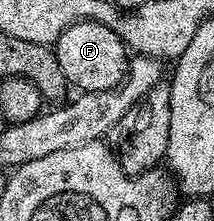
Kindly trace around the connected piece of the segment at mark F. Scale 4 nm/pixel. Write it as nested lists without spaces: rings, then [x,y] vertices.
[[[86,19],[74,23],[61,33],[61,37],[53,44],[61,71],[65,73],[68,84],[72,88],[84,91],[109,91],[118,87],[127,75],[129,66],[129,48],[116,31],[105,25]]]

